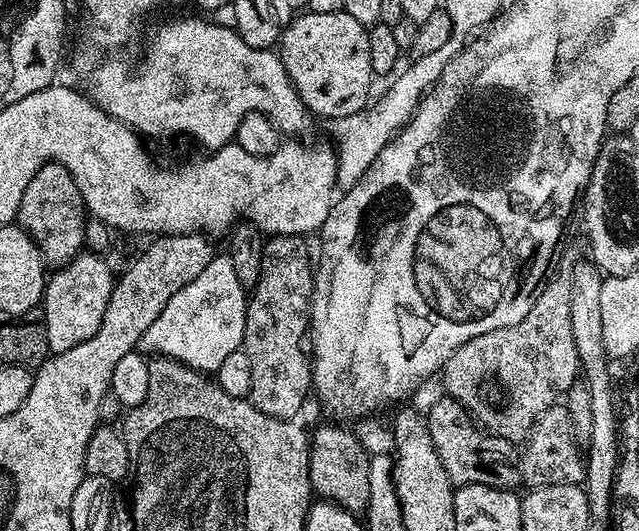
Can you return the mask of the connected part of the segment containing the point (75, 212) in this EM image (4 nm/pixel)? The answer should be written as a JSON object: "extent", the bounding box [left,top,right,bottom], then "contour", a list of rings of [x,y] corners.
{"extent":[16,161,88,265],"contour":[[[55,161],[45,163],[36,173],[36,177],[32,177],[32,181],[28,181],[28,189],[24,189],[24,197],[20,197],[16,223],[33,237],[47,264],[65,265],[74,260],[83,250],[82,242],[86,239],[86,219],[88,220],[88,212],[72,173],[68,173],[68,169],[64,169],[64,165]]]}

